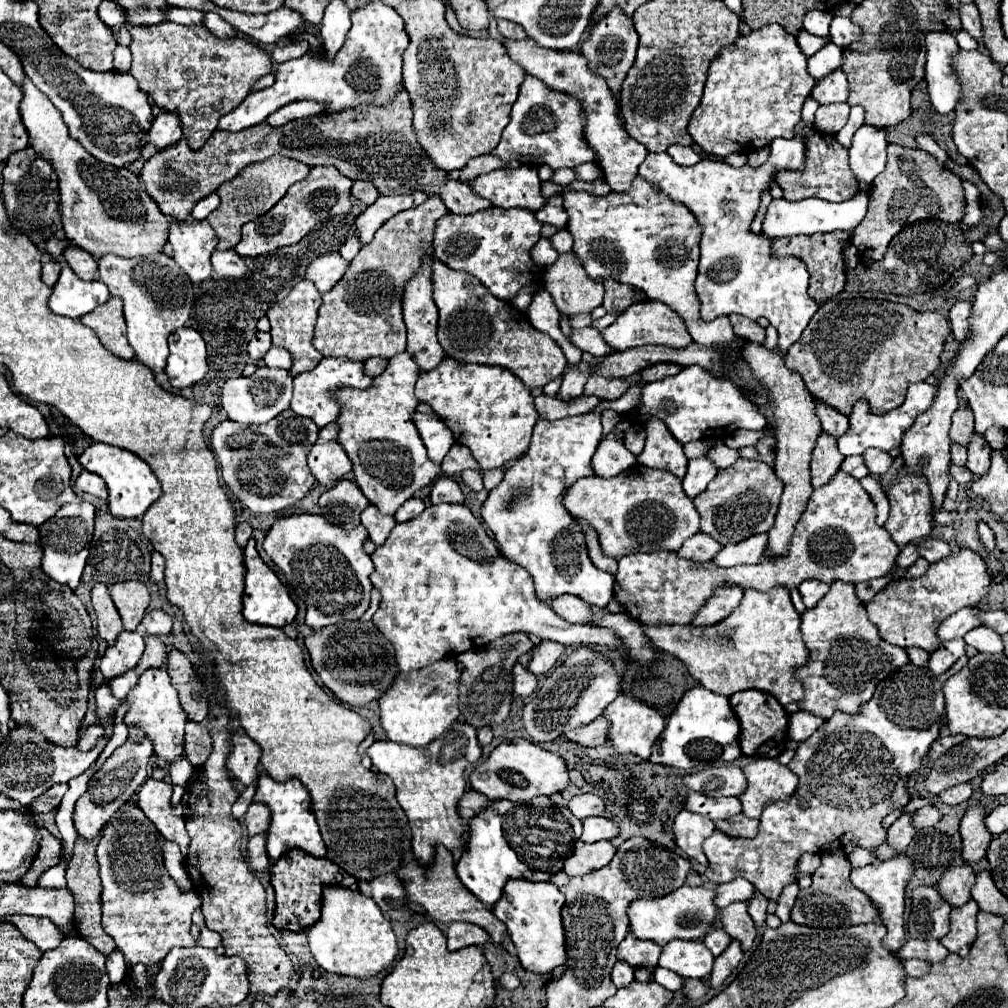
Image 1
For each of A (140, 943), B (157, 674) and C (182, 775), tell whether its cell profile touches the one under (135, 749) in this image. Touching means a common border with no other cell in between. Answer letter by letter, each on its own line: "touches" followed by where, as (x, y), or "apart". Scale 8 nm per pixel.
A: touches (112, 815)
B: touches (146, 738)
C: apart

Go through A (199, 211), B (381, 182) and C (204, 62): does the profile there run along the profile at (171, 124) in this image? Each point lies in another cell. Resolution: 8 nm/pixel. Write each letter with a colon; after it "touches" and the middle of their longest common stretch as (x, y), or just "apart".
A: apart
B: touches (171, 144)
C: touches (179, 119)

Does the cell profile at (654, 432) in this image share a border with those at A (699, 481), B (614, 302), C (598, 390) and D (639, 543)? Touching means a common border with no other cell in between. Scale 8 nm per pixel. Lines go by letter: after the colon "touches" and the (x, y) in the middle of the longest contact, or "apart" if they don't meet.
A: touches (686, 469)
B: apart
C: apart
D: touches (660, 468)

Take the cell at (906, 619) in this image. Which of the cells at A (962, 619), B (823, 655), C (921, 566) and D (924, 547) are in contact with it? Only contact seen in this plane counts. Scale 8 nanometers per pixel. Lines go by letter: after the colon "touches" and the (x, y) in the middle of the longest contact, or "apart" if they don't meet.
A: touches (947, 617)
B: touches (877, 630)
C: touches (919, 576)
D: touches (942, 557)

